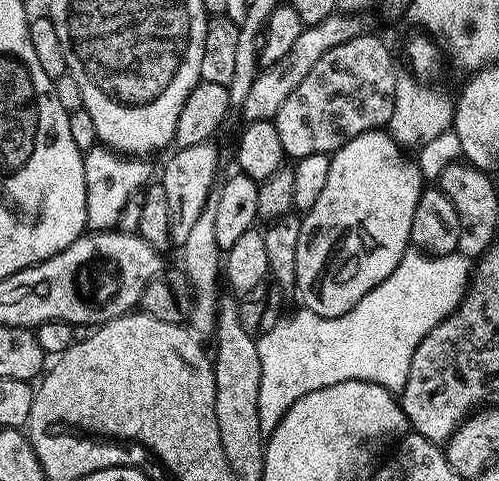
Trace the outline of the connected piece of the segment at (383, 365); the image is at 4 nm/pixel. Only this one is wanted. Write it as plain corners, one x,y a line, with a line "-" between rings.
409,252
398,268
394,268
382,284
366,292
366,296
362,296
350,312
337,318
323,318
312,310
300,308
293,318
281,317
270,332
259,335
256,343
258,358
262,360
262,384
258,388
258,420
262,428
265,432
271,432
299,398
330,384
342,384
342,380
366,380
393,392
403,390
418,344
422,344
430,328
460,307
473,273
473,263
459,252
439,256

